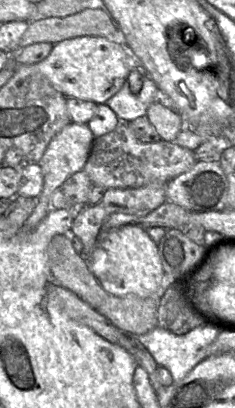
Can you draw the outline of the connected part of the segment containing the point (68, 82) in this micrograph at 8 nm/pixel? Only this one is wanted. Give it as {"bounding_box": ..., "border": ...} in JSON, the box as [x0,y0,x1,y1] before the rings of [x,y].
{"bounding_box":[36,36,135,104],"border":[[[82,36],[64,40],[53,46],[49,56],[36,64],[40,73],[65,97],[105,104],[127,81],[135,61],[126,47],[98,36]]]}

